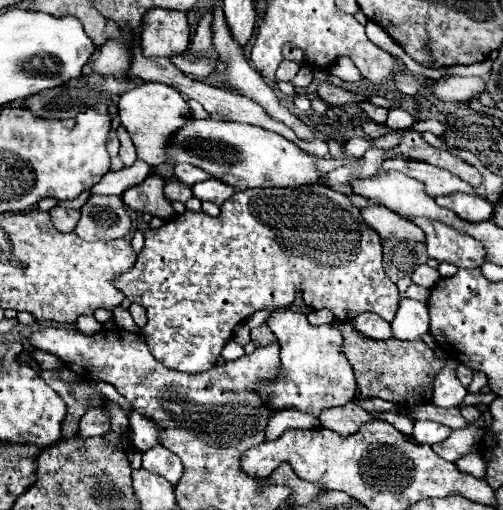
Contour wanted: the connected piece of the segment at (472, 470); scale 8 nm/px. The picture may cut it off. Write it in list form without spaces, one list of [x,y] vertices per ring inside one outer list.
[[[476,452],[460,458],[460,460],[456,462],[456,466],[458,466],[458,470],[464,472],[464,474],[470,474],[470,476],[480,478],[480,480],[486,478],[486,462],[484,462],[484,458],[482,458],[480,454],[476,454]]]

